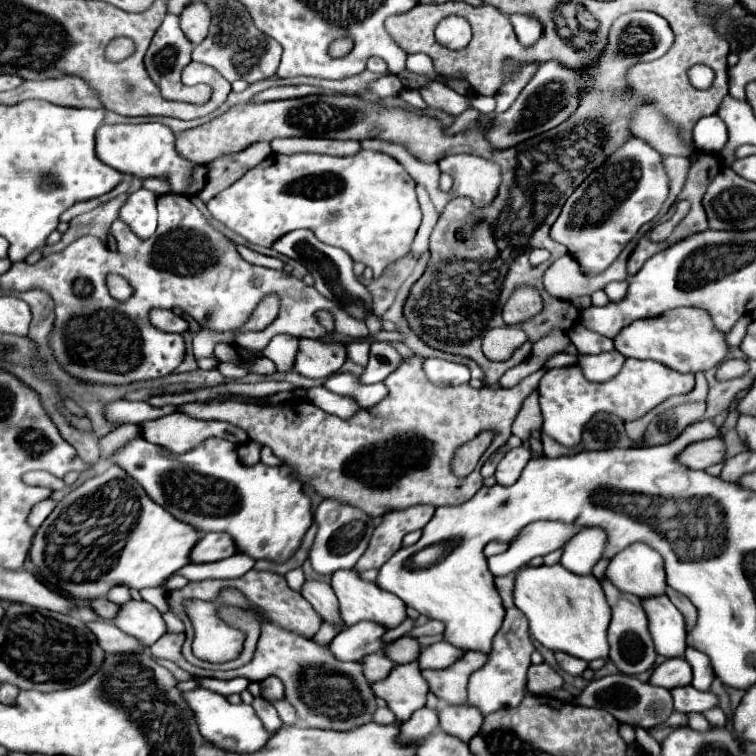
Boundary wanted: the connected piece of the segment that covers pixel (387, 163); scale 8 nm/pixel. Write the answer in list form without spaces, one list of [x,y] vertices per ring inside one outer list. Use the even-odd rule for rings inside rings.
[[[360,149],[356,155],[348,157],[330,157],[318,153],[272,153],[228,189],[210,199],[206,207],[214,219],[224,223],[228,229],[242,235],[250,243],[262,247],[272,247],[276,239],[290,231],[310,229],[326,245],[344,249],[354,263],[364,263],[366,267],[370,267],[374,271],[374,277],[380,277],[386,265],[410,251],[412,239],[422,221],[414,179],[390,155],[368,149]]]

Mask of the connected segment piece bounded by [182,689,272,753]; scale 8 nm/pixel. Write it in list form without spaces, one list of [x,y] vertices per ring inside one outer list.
[[[192,689],[192,691],[182,693],[182,697],[188,703],[188,707],[194,711],[194,719],[198,723],[200,735],[218,749],[232,751],[232,753],[254,753],[254,751],[260,751],[272,737],[264,729],[256,711],[246,703],[232,705],[226,701],[226,697],[212,693],[208,689]]]

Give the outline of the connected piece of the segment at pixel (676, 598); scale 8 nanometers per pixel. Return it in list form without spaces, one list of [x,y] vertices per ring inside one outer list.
[[[668,587],[668,591],[666,591],[666,595],[668,595],[670,601],[676,605],[676,609],[684,615],[686,631],[692,631],[692,627],[696,625],[696,617],[698,617],[696,607],[694,607],[694,605],[684,597],[684,595],[680,595],[680,593],[676,593],[676,591],[670,591],[670,587]]]

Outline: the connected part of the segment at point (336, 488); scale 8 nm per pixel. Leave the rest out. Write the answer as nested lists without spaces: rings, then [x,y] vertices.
[[[416,355],[406,359],[394,373],[390,373],[384,379],[386,387],[390,389],[388,397],[370,409],[360,409],[352,419],[346,419],[346,421],[330,413],[324,413],[322,409],[316,409],[308,399],[294,399],[294,397],[288,403],[284,403],[284,407],[262,407],[262,405],[246,405],[238,401],[220,401],[220,403],[206,403],[206,405],[190,403],[190,405],[178,407],[178,411],[194,419],[202,419],[202,421],[216,419],[216,421],[234,423],[236,427],[248,433],[250,441],[270,447],[272,453],[282,461],[282,465],[290,467],[292,475],[300,483],[310,485],[320,497],[358,507],[370,517],[380,517],[388,511],[406,509],[418,503],[432,503],[434,507],[460,505],[468,501],[482,487],[482,477],[478,469],[474,469],[468,477],[462,477],[462,479],[454,477],[454,473],[450,471],[450,461],[452,461],[454,451],[462,443],[474,439],[482,429],[496,431],[492,445],[484,453],[484,461],[498,447],[502,447],[512,435],[510,427],[522,407],[522,401],[538,387],[538,381],[546,373],[546,369],[544,367],[538,369],[536,373],[528,375],[512,389],[502,389],[502,387],[472,389],[470,385],[460,385],[460,387],[432,385],[422,371],[422,363],[424,359]]]

